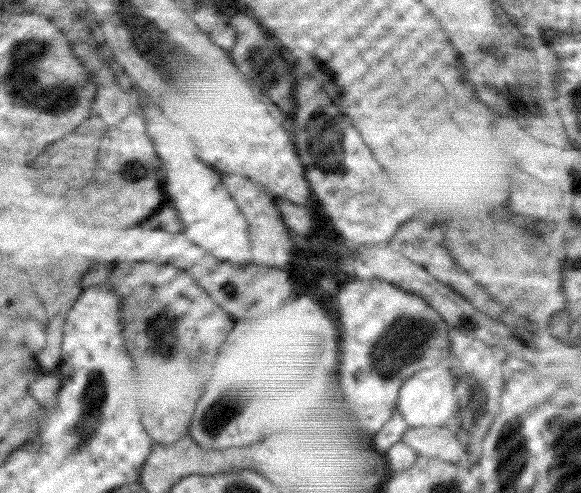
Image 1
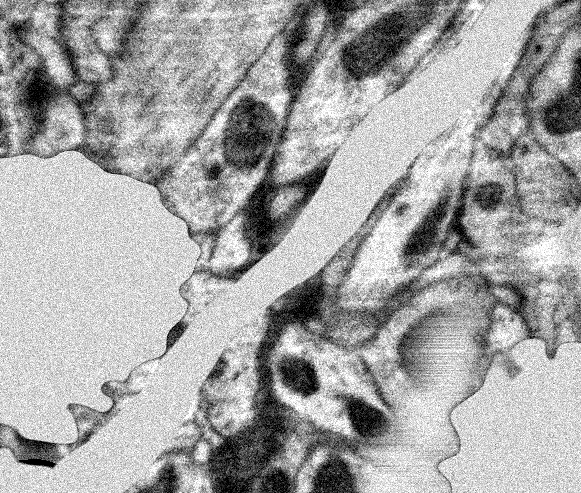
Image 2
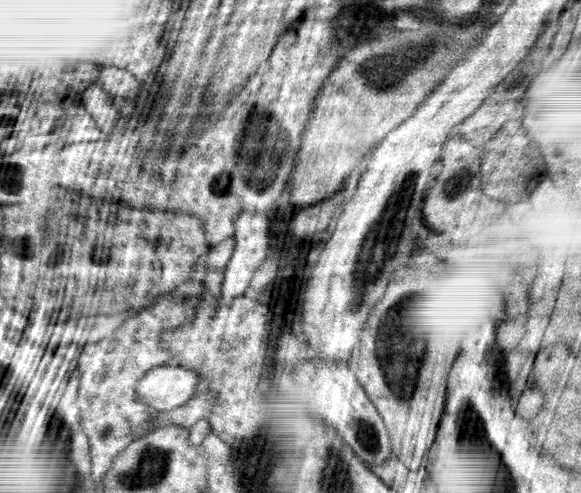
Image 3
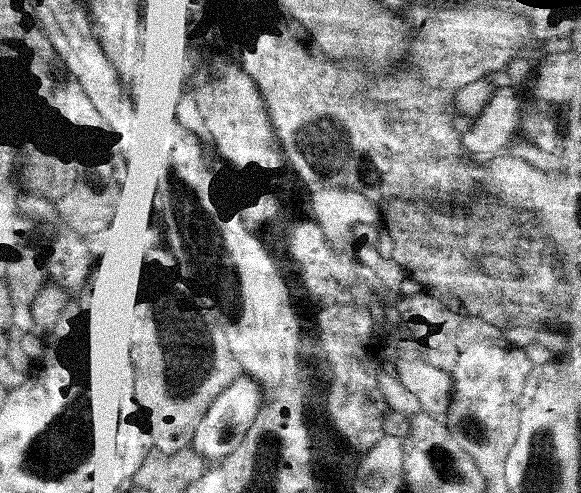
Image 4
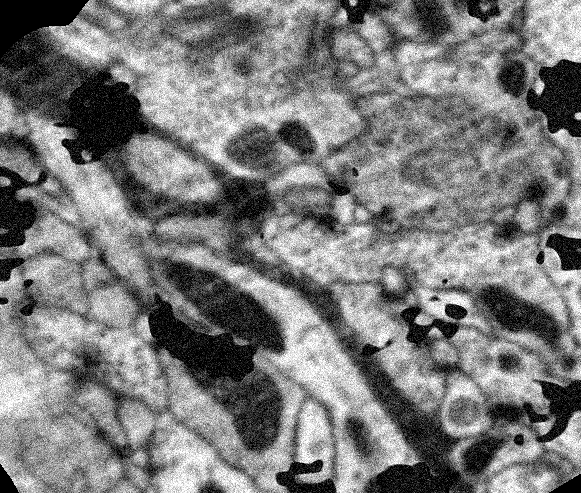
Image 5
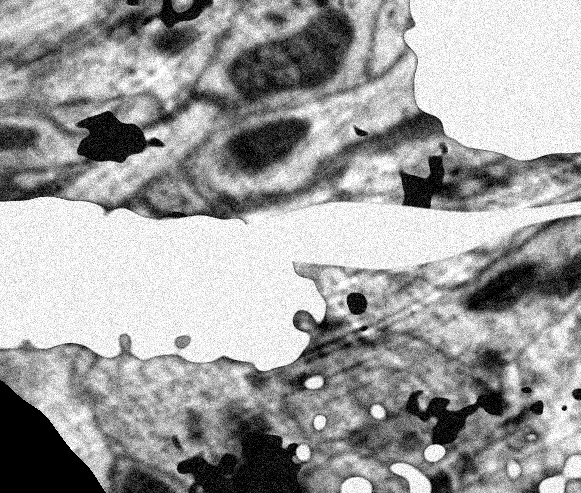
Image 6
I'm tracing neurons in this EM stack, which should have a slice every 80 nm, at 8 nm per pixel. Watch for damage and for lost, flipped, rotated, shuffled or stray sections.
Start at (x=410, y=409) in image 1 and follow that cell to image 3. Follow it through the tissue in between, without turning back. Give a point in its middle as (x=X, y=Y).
(x=163, y=388)

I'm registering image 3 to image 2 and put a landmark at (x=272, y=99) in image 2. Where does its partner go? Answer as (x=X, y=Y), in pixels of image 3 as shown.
(x=284, y=110)

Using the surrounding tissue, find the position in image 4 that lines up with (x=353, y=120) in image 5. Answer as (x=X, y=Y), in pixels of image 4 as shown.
(x=426, y=172)

